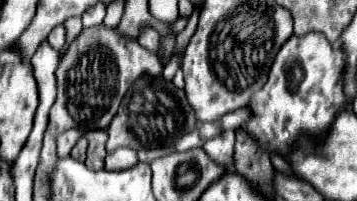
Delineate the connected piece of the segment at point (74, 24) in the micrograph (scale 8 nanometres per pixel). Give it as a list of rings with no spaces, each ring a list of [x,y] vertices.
[[[69,18],[69,20],[65,20],[63,26],[65,26],[65,32],[67,32],[67,42],[65,42],[65,46],[59,50],[59,56],[63,56],[65,48],[69,48],[69,44],[71,44],[71,40],[77,38],[79,32],[83,30],[83,26],[81,26],[81,18]]]

